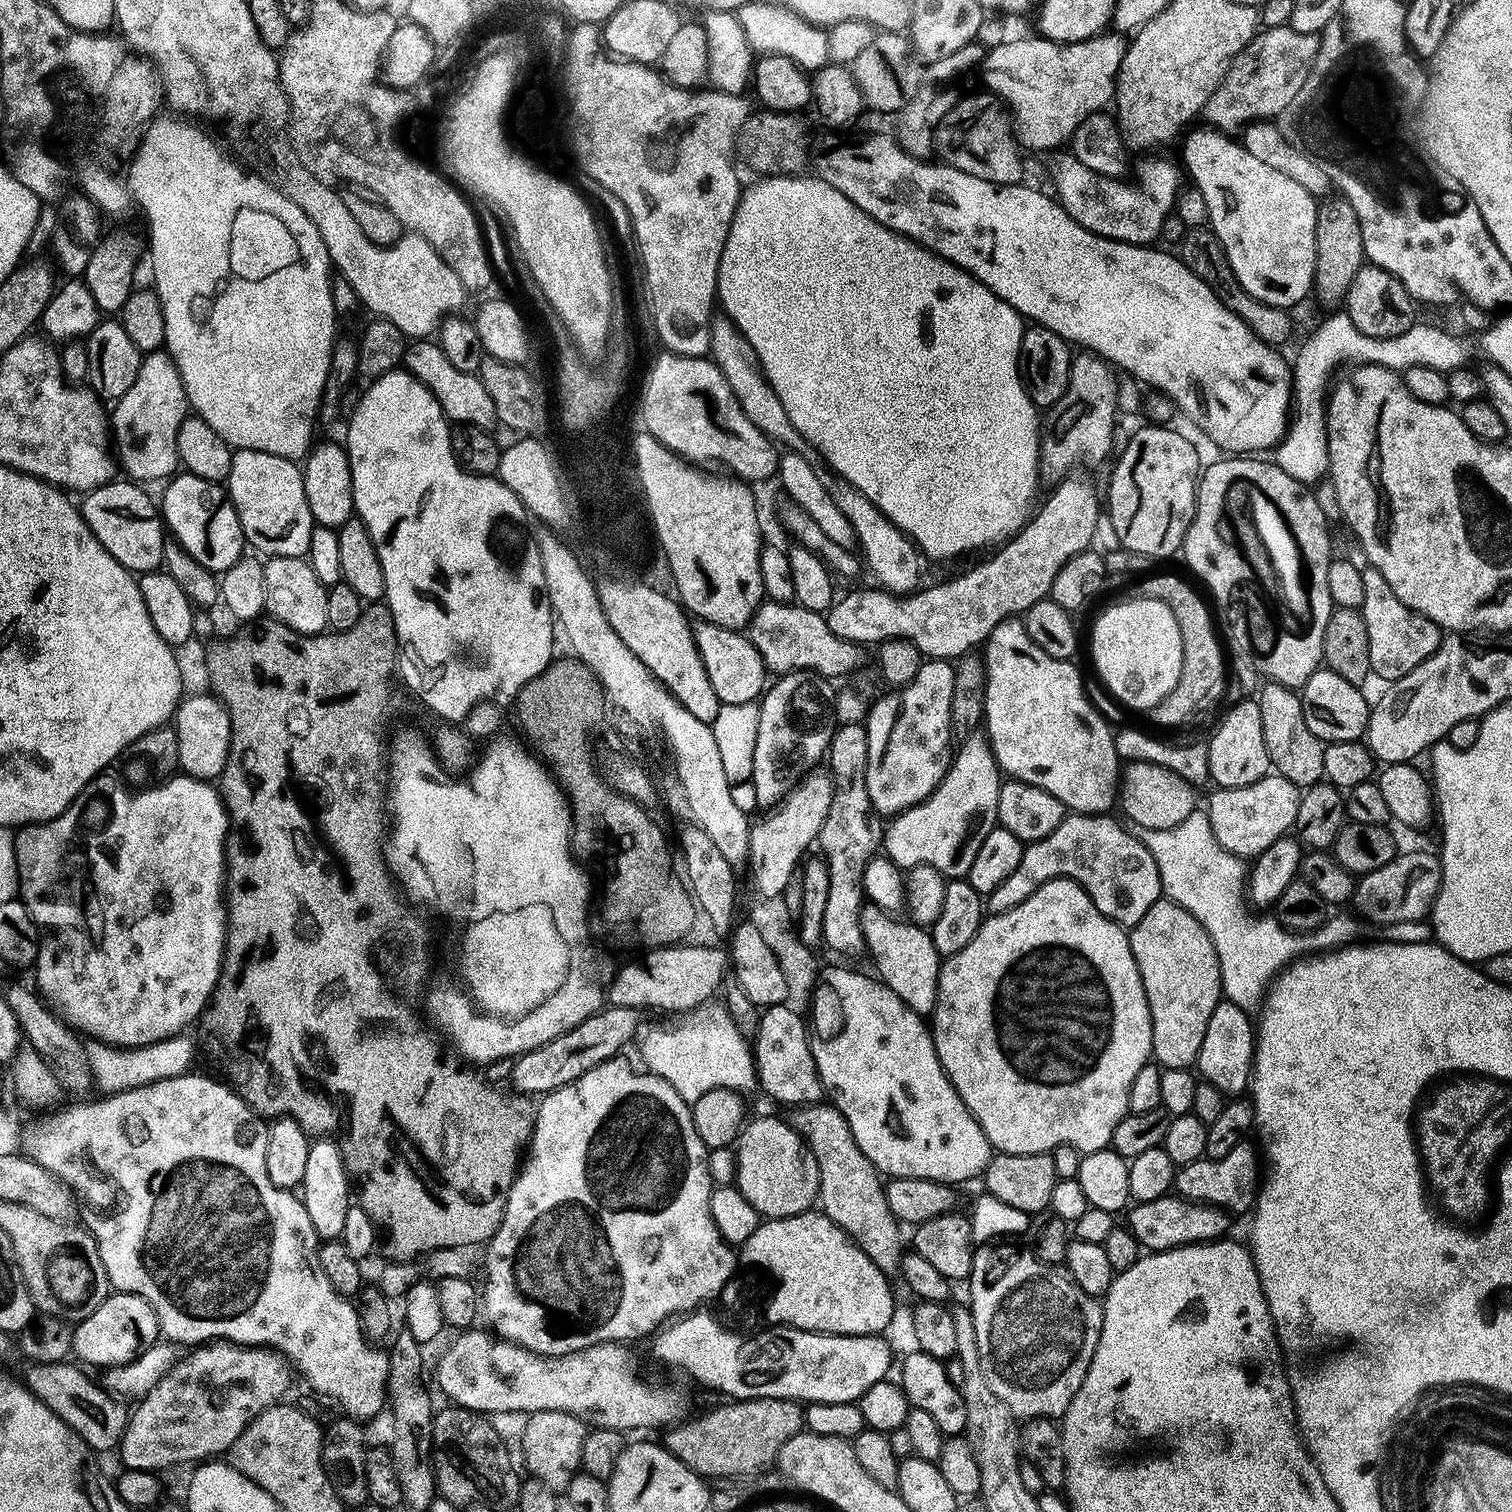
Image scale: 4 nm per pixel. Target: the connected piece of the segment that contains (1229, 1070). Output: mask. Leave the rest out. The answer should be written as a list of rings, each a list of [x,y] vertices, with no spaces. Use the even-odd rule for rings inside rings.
[[[1221,1002],[1210,1014],[1206,1034],[1202,1038],[1202,1050],[1194,1065],[1200,1080],[1210,1082],[1225,1098],[1240,1098],[1249,1091],[1252,1082],[1252,1053],[1256,1050],[1254,1020],[1237,1004]]]

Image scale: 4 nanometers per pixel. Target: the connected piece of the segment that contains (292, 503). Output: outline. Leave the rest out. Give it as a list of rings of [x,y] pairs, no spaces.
[[[237,448],[232,453],[230,474],[226,481],[226,491],[234,510],[238,514],[238,522],[244,531],[244,539],[258,551],[264,552],[265,557],[295,556],[307,557],[310,546],[310,534],[314,527],[310,514],[309,503],[306,500],[306,491],[303,485],[304,474],[301,465],[295,460],[287,460],[278,454],[266,454],[262,450]]]

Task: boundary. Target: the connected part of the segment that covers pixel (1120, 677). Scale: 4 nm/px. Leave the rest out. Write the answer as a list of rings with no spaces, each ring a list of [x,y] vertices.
[[[1131,598],[1125,604],[1108,608],[1096,620],[1092,628],[1092,664],[1100,675],[1100,680],[1128,708],[1152,708],[1166,694],[1174,690],[1182,674],[1182,634],[1178,634],[1178,622],[1170,614],[1170,606],[1160,600]]]

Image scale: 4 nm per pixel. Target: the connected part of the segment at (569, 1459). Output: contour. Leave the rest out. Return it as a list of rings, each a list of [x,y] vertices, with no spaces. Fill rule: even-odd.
[[[538,1411],[529,1415],[522,1436],[522,1450],[528,1458],[528,1472],[545,1482],[558,1494],[567,1491],[569,1483],[583,1465],[590,1430],[583,1420],[564,1411]]]

